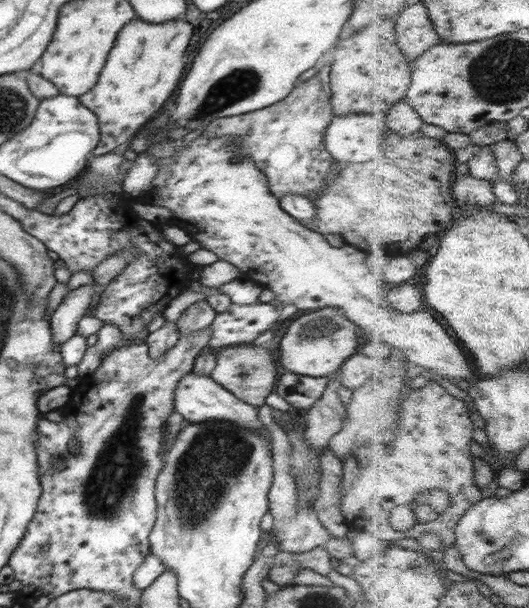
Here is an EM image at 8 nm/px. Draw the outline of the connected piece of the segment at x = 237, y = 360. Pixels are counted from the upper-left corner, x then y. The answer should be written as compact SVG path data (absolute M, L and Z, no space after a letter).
M252 343L223 347L216 355L216 365L211 371L210 377L217 384L232 392L239 400L261 407L265 404L265 398L275 391L277 378L277 358L269 347Z

